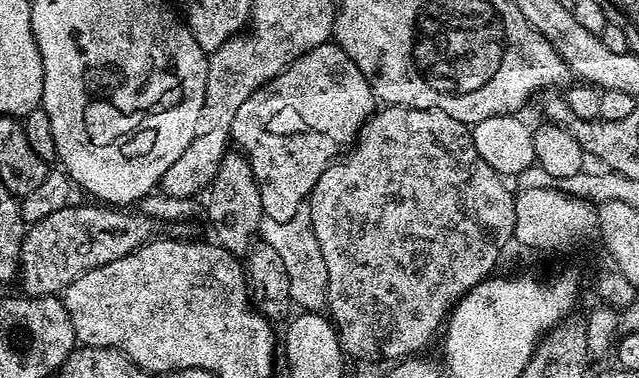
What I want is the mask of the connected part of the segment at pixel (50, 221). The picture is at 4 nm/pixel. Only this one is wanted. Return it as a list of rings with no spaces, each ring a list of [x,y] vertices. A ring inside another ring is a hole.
[[[69,203],[66,207],[62,207],[62,211],[54,211],[54,215],[46,215],[46,219],[42,219],[41,221],[33,221],[31,224],[27,226],[26,232],[24,234],[24,242],[22,243],[22,251],[20,252],[20,272],[18,274],[18,286],[20,285],[19,292],[26,297],[54,297],[60,294],[63,294],[64,290],[67,289],[69,283],[74,279],[78,279],[81,275],[83,275],[86,271],[90,271],[91,269],[97,269],[98,267],[102,267],[106,263],[114,263],[114,259],[122,259],[126,255],[130,255],[134,252],[135,249],[141,249],[142,246],[148,244],[150,241],[155,241],[157,238],[161,237],[164,239],[188,239],[193,236],[192,229],[188,225],[183,225],[180,221],[159,221],[156,217],[151,217],[148,213],[132,213],[136,211],[129,211],[124,207],[109,207],[103,203],[88,203],[92,205],[76,205],[77,203]]]

